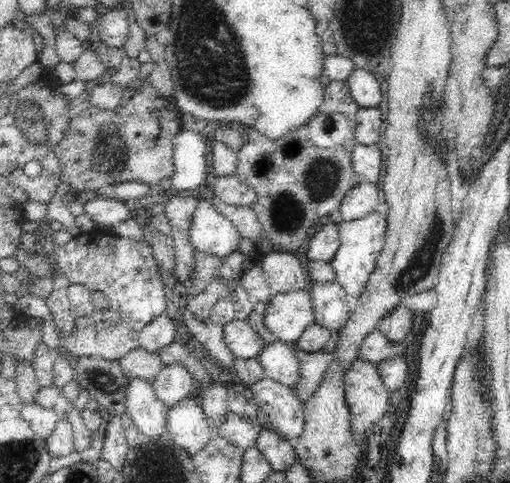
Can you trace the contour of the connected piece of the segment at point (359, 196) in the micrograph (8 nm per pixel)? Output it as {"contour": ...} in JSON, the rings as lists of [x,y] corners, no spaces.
{"contour":[[[362,181],[355,185],[345,197],[339,209],[343,222],[361,219],[369,215],[379,204],[379,189],[376,184]]]}

